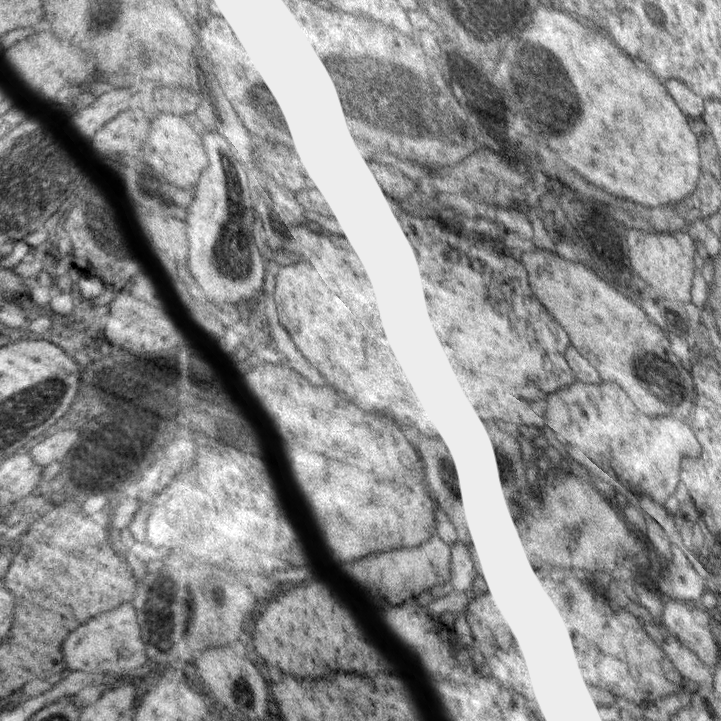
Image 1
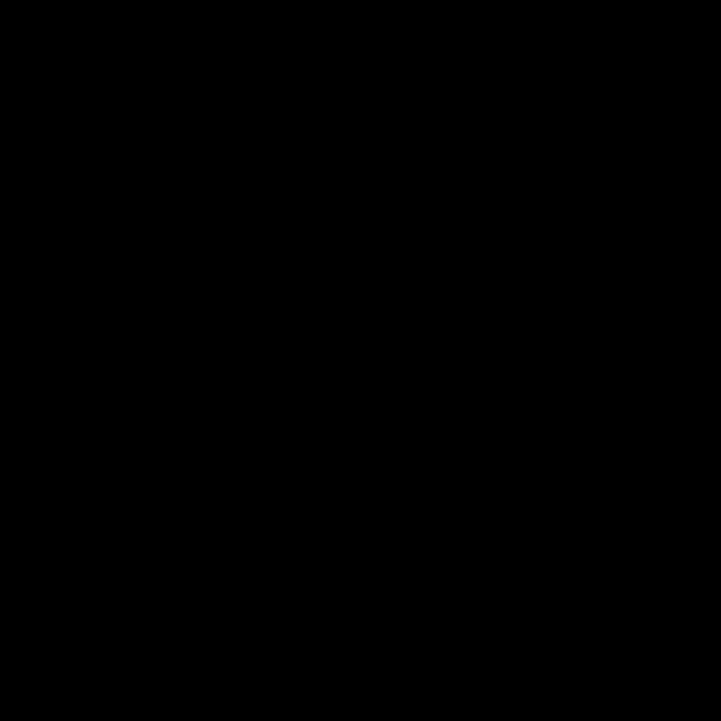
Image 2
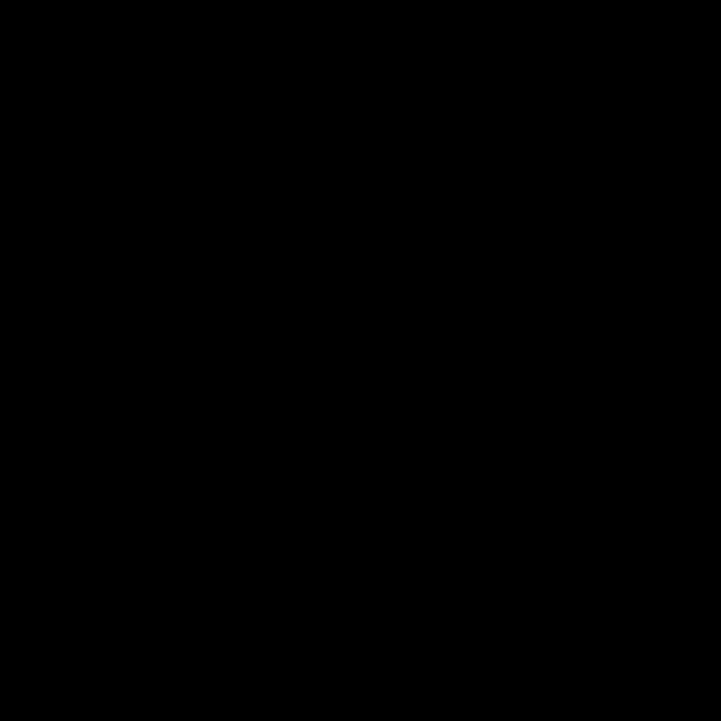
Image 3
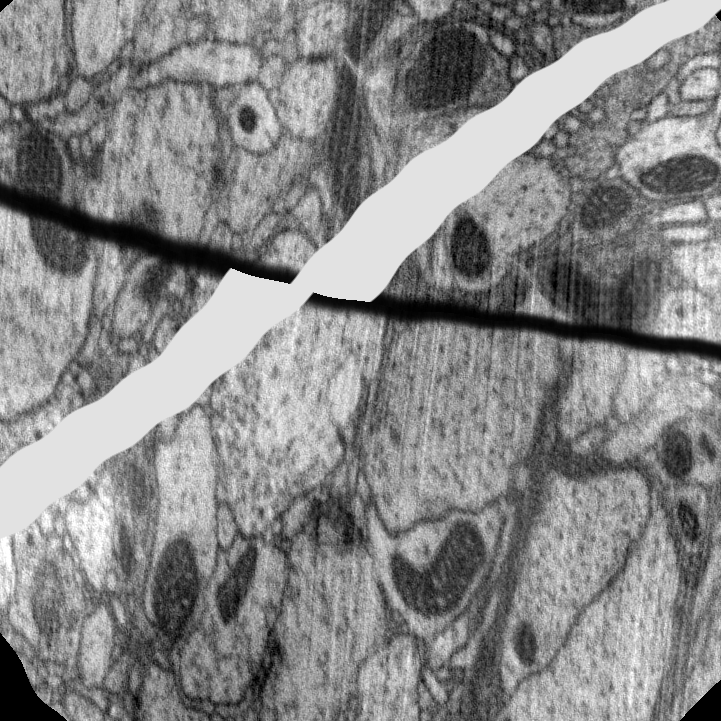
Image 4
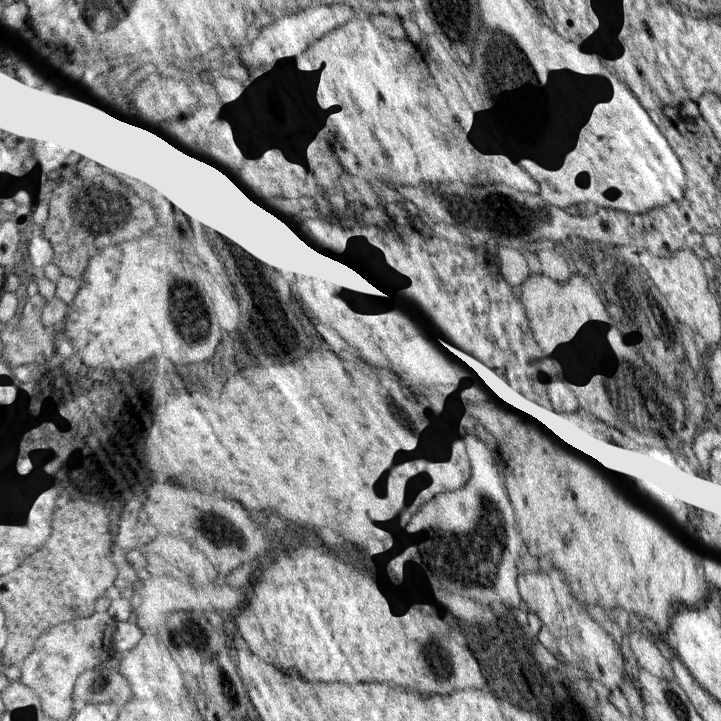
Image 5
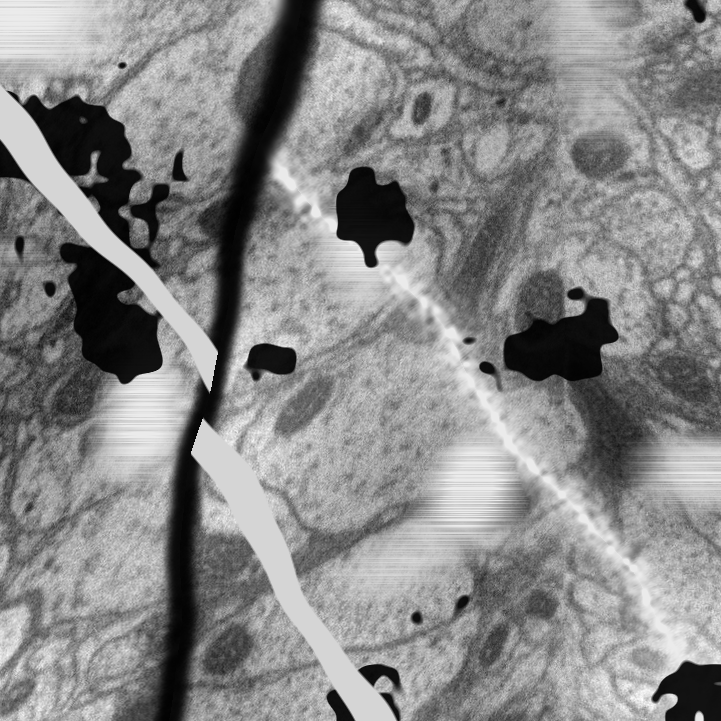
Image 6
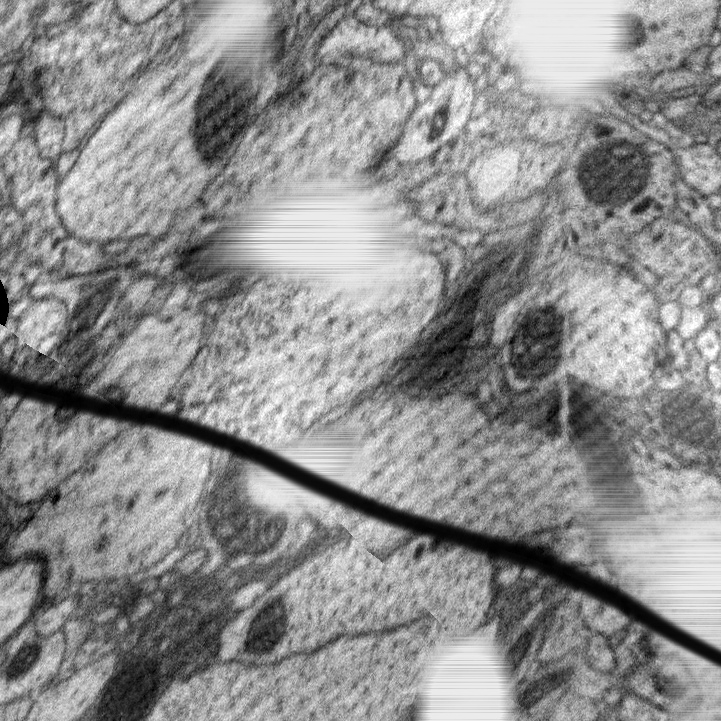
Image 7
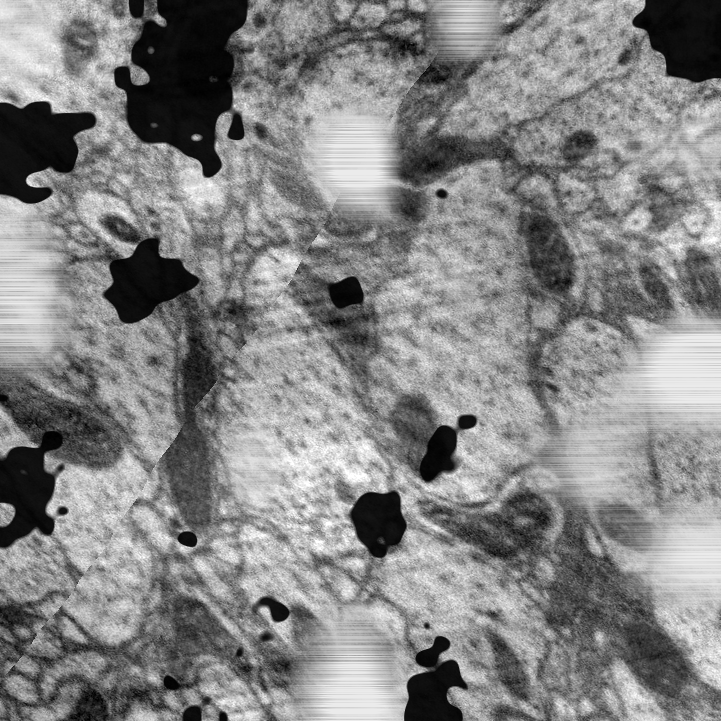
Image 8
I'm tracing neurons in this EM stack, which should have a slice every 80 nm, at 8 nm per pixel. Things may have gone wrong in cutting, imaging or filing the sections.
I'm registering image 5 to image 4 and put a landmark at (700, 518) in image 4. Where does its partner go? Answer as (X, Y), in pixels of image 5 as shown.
(216, 693)

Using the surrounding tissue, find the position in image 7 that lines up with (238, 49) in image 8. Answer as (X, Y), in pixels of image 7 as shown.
(635, 195)

